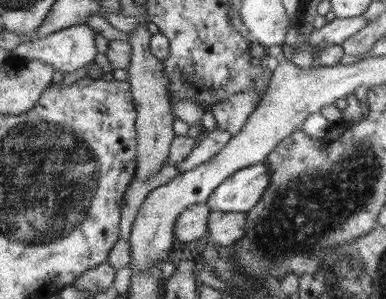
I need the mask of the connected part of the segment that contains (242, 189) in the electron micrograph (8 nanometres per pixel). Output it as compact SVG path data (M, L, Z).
M263 162L240 168L229 177L212 194L210 202L207 204L212 210L227 212L248 212L256 207L263 199L264 191L267 191L271 183L271 171Z

